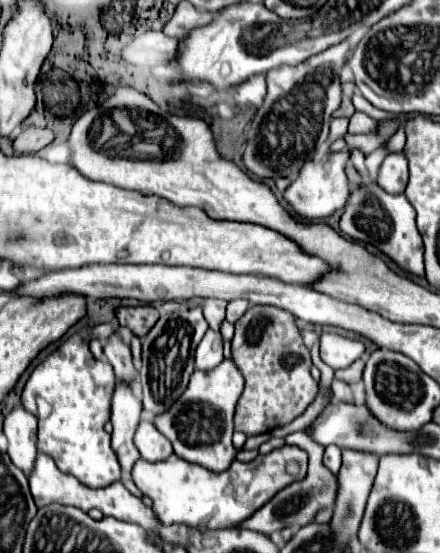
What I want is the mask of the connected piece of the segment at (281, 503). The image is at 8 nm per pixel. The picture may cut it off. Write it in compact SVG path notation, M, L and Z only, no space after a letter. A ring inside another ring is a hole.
M305 431L291 433L287 435L285 441L288 445L297 445L297 447L307 451L307 455L309 455L309 471L307 471L307 475L301 481L295 481L295 483L287 485L285 489L281 489L251 519L247 519L247 523L239 523L239 527L247 527L251 531L259 531L259 533L271 535L273 531L279 531L283 527L293 527L293 525L295 527L303 527L303 525L311 523L321 509L327 509L327 507L335 505L335 495L337 495L339 485L337 485L337 475L323 465L325 447L315 443L311 437L307 437Z

